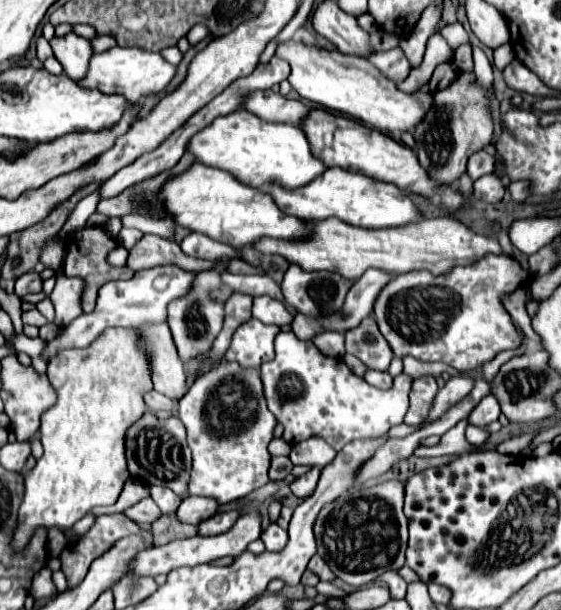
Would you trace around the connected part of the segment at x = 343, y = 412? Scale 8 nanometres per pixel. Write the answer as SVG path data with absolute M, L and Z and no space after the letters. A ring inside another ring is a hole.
M281 331L275 337L275 359L261 365L261 381L263 381L263 393L267 397L267 407L275 415L275 419L285 427L283 439L289 445L297 445L309 437L321 437L325 439L335 451L343 449L353 439L365 439L365 437L379 437L387 433L391 427L403 423L403 417L407 413L409 405L409 391L413 379L405 373L395 377L395 383L389 391L377 389L369 385L365 379L357 377L341 357L327 357L323 355L311 341L299 341L295 333Z

